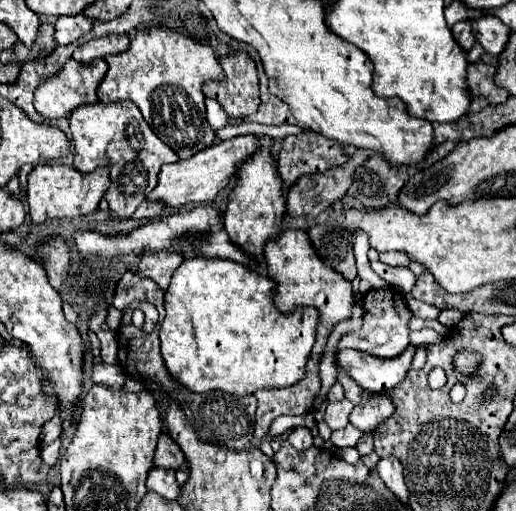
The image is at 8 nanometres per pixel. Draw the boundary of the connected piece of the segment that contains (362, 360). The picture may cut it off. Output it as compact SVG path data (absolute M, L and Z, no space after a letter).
M339 350L335 366L347 372L363 390L379 394L395 388L407 374L415 352L403 352L395 358L377 358L359 350Z

